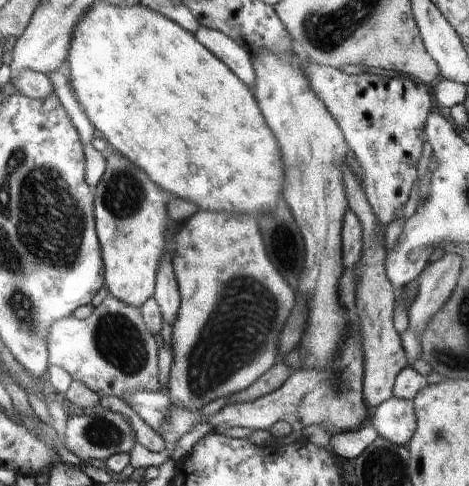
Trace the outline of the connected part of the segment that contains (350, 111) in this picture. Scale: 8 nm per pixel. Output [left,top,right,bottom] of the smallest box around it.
[304,61,433,237]

